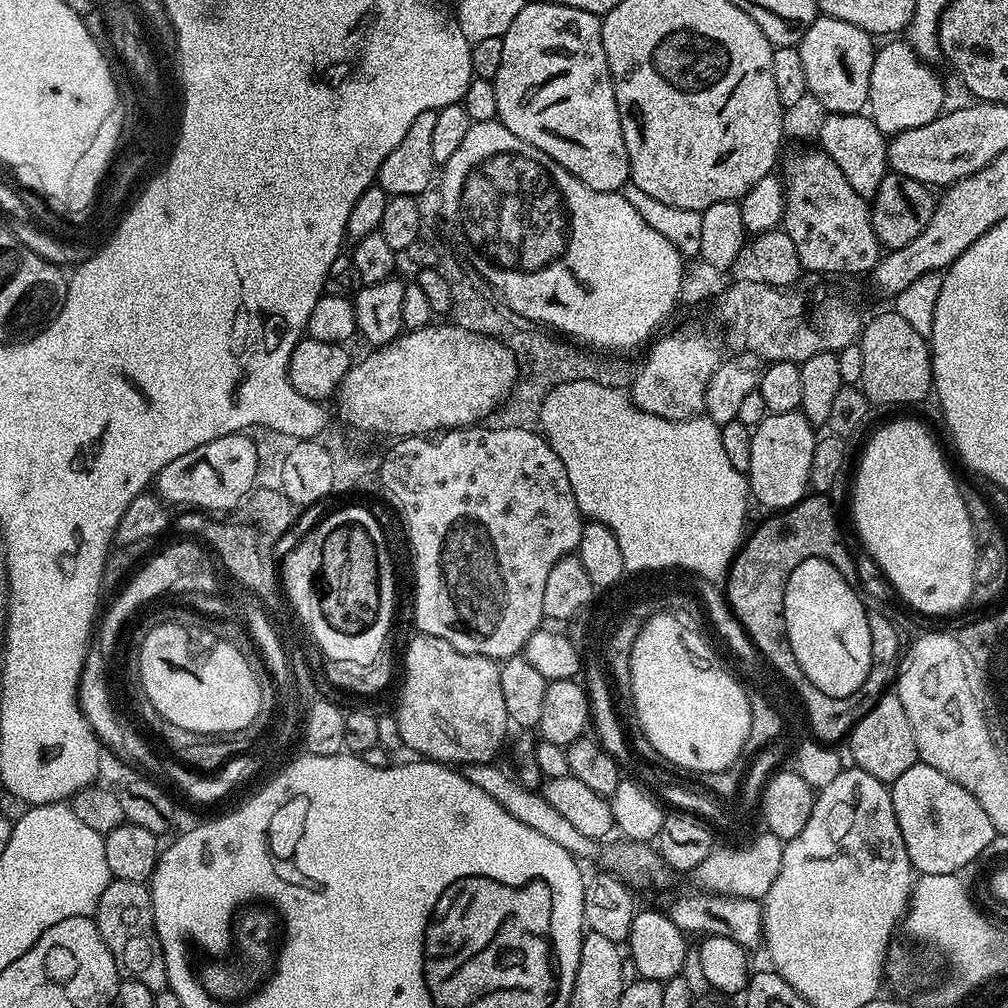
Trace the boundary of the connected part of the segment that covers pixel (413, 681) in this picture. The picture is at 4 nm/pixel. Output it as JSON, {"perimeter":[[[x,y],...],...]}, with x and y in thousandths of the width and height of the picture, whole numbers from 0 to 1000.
{"perimeter":[[[413,629],[401,647],[401,676],[397,679],[397,699],[391,703],[391,709],[401,742],[413,746],[409,748],[414,751],[445,760],[489,757],[506,723],[502,695],[498,693],[496,659],[485,651],[462,649],[434,631]]]}

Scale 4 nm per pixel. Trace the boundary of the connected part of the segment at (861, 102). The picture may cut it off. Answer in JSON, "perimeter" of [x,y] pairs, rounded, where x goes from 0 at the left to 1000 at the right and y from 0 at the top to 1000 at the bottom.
{"perimeter":[[[813,14],[804,30],[800,30],[792,47],[796,54],[796,65],[800,68],[805,98],[810,98],[817,106],[818,112],[847,113],[858,110],[862,102],[864,66],[867,65],[871,49],[866,37],[843,22]]]}

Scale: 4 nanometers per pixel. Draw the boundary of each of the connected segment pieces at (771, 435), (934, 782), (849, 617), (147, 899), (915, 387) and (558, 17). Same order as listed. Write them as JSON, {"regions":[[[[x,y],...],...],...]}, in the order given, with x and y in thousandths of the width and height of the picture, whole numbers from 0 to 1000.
{"regions":[[[[791,407],[780,411],[763,411],[746,430],[744,462],[741,466],[745,491],[763,506],[779,506],[788,503],[803,487],[804,454],[808,454],[811,426]]],[[[916,756],[903,760],[895,772],[884,775],[883,785],[891,823],[910,866],[919,869],[955,866],[959,857],[966,856],[979,841],[985,840],[990,826],[982,815],[982,808],[970,800],[966,788],[927,764],[927,760]]],[[[815,552],[794,558],[780,577],[778,607],[784,641],[787,642],[788,651],[807,683],[820,690],[848,690],[849,686],[859,677],[861,666],[865,663],[863,607],[857,604],[853,593],[855,594],[854,588],[841,579],[838,568],[829,564]]],[[[108,872],[93,903],[93,912],[101,927],[101,935],[105,935],[109,946],[115,951],[116,960],[126,971],[142,974],[154,985],[168,983],[163,938],[155,925],[151,887],[147,877]]],[[[888,308],[873,310],[869,314],[862,316],[857,323],[857,330],[853,332],[852,343],[855,347],[855,375],[852,384],[856,385],[857,393],[862,402],[869,401],[909,401],[917,397],[926,388],[925,383],[925,346],[922,338],[895,312]]],[[[544,2],[544,4],[521,3],[520,8],[510,18],[510,22],[506,23],[506,28],[498,37],[498,65],[494,68],[490,80],[494,93],[494,118],[497,123],[502,125],[502,129],[506,129],[506,133],[514,133],[514,137],[518,137],[518,141],[526,141],[526,145],[534,145],[534,149],[546,153],[546,157],[550,157],[550,161],[554,161],[562,169],[565,169],[565,173],[569,173],[569,177],[581,181],[581,185],[598,190],[615,190],[625,179],[623,154],[617,133],[617,121],[613,113],[613,101],[609,97],[607,74],[601,62],[601,50],[597,46],[595,22],[596,17],[585,14],[581,10],[573,10],[565,6],[554,6],[551,2]]]]}

